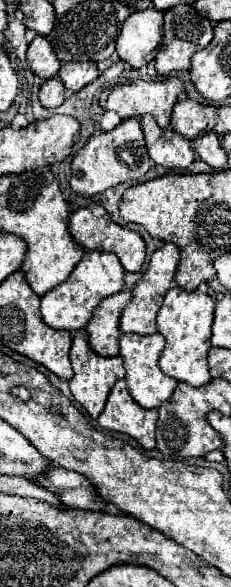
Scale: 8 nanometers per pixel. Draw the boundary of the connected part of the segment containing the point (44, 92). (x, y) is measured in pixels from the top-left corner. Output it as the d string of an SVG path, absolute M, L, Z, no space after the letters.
M53 77L53 79L49 79L49 81L45 81L41 85L39 101L41 101L43 107L59 107L63 103L63 99L65 99L63 93L65 93L63 83L57 77Z

